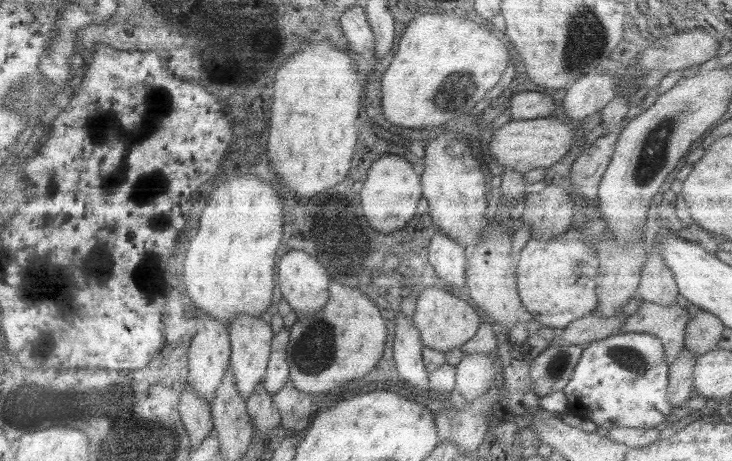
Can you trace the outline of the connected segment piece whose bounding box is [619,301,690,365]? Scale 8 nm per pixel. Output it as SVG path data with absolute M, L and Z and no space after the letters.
M641 301L637 311L624 320L619 330L621 333L647 333L657 337L669 365L684 347L684 330L689 319L687 311L677 304L662 307Z

